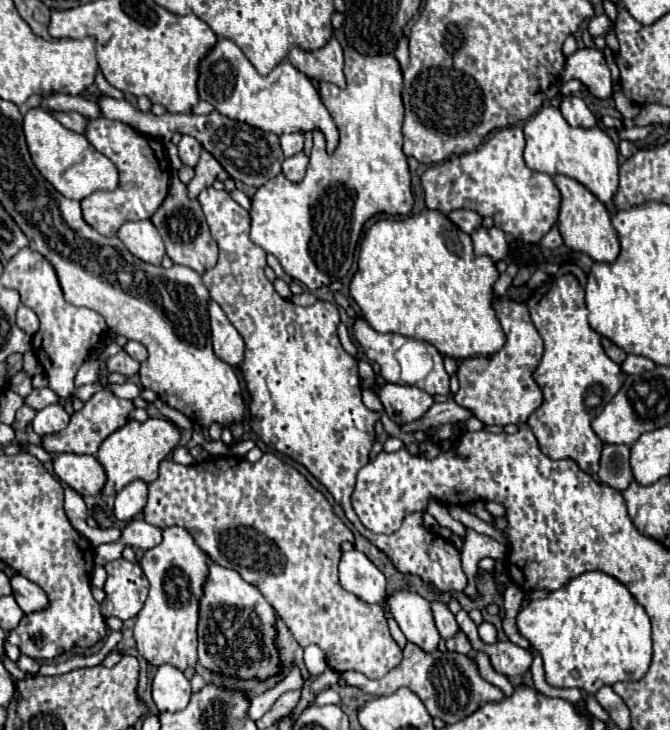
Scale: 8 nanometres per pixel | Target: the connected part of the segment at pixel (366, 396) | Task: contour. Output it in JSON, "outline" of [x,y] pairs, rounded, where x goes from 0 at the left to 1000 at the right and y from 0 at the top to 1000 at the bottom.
{"outline":[[[548,533],[548,536],[542,536],[542,552],[545,552],[545,558],[554,560],[554,563],[572,563],[572,555],[566,552],[563,541],[554,538],[554,536],[560,536],[560,533]]]}

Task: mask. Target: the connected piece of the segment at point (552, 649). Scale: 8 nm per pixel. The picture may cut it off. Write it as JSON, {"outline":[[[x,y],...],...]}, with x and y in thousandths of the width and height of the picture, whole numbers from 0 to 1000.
{"outline":[[[879,782],[772,840],[775,867],[807,895],[822,941],[861,941],[885,952],[900,938],[954,933],[972,908],[972,853],[963,834],[918,790]]]}

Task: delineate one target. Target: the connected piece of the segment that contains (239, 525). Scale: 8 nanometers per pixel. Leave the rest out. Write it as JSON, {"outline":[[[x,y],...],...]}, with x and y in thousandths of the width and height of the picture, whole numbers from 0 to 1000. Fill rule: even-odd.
{"outline":[[[396,621],[384,634],[333,623],[327,632],[315,626],[279,640],[243,629],[237,653],[222,662],[222,686],[213,711],[237,725],[273,719],[318,771],[354,782],[393,812],[449,886],[479,886],[488,897],[488,911],[503,922],[527,916],[551,930],[569,930],[599,908],[599,886],[581,867],[569,829],[551,829],[506,801],[503,774],[509,766],[509,744],[530,741],[524,725],[500,705],[488,681],[413,623]]]}

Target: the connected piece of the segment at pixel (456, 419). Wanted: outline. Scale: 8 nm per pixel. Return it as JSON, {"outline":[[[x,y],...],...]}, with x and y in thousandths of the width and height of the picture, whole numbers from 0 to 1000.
{"outline":[[[667,547],[664,552],[646,552],[646,558],[634,566],[634,571],[599,582],[599,590],[601,593],[640,590],[643,585],[655,585],[661,579],[688,579],[688,577],[697,577],[700,571],[703,571],[703,566],[697,560],[685,558],[676,547]]]}

